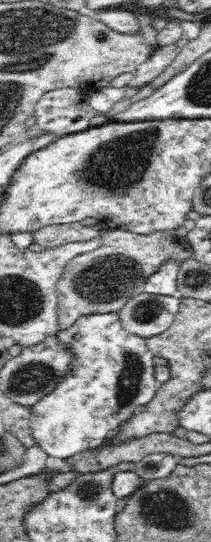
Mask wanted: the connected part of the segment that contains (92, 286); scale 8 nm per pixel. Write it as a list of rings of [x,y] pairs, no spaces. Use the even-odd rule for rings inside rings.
[[[183,226],[148,235],[138,235],[121,229],[100,231],[101,247],[71,259],[63,276],[56,283],[59,329],[69,329],[81,316],[103,312],[118,313],[135,295],[144,293],[146,279],[157,273],[165,263],[176,261],[181,265],[194,259],[193,249],[187,242],[187,232]]]

